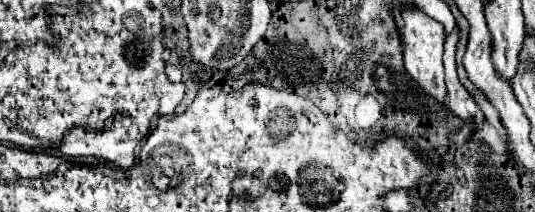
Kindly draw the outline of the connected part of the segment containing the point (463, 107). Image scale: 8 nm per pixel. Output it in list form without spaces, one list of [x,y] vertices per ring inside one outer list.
[[[454,28],[452,34],[448,34],[444,42],[444,68],[446,68],[446,88],[448,88],[448,102],[446,106],[452,108],[454,114],[458,114],[464,120],[474,120],[474,130],[482,130],[482,120],[484,114],[478,108],[474,96],[460,84],[458,74],[456,74],[456,44],[458,44],[458,28]]]

